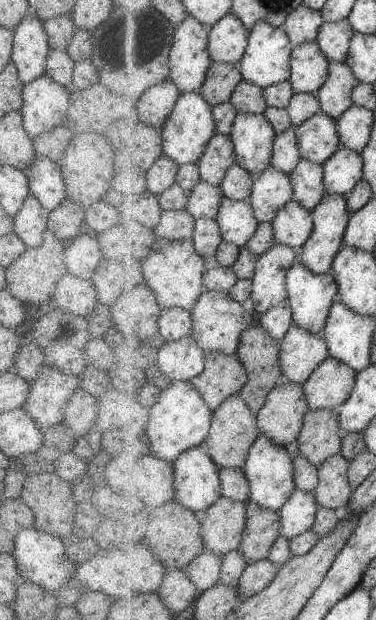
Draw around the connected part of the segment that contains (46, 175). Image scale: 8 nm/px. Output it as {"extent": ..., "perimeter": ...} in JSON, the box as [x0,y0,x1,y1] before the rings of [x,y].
{"extent":[24,157,65,212],"perimeter":[[[35,157],[24,173],[28,179],[29,195],[47,212],[54,210],[65,199],[62,175],[56,162]]]}

